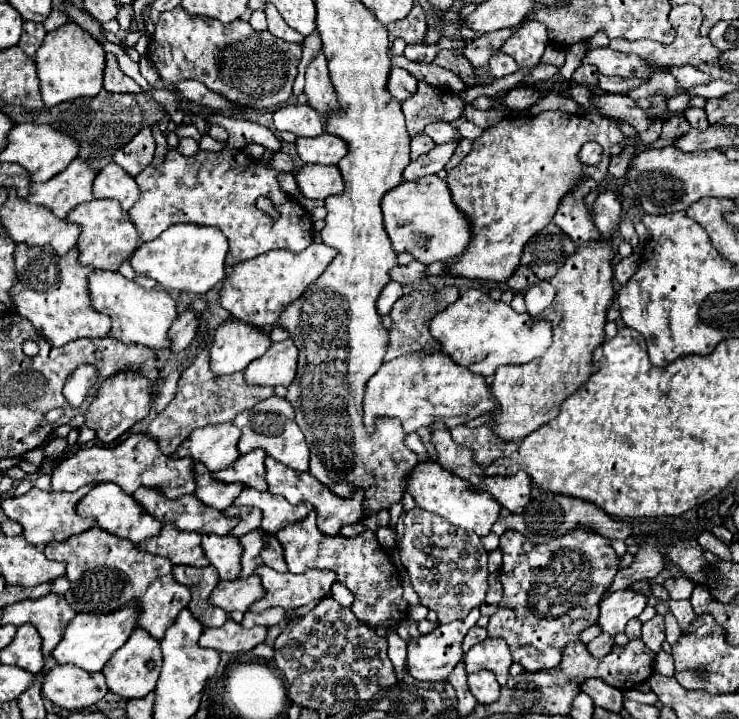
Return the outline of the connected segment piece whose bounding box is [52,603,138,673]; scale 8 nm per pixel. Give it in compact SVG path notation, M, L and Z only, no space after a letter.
M128 603L126 607L106 613L106 615L90 615L90 613L78 613L64 629L64 635L60 639L60 643L54 647L52 651L52 659L58 665L78 665L84 671L102 671L102 667L106 665L106 661L114 655L114 651L118 651L130 637L134 623L138 619L138 609L136 603Z

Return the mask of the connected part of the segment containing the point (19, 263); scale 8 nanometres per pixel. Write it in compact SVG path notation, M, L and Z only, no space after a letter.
M22 243L16 245L14 265L16 283L10 289L10 309L28 319L50 345L62 347L80 337L102 337L110 333L110 319L90 307L86 279L92 269L78 263L78 249L70 249L60 257L52 247L26 247Z

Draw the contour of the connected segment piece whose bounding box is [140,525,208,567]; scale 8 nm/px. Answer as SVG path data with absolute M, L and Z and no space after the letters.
M162 527L162 531L154 539L146 539L140 549L166 557L172 565L192 565L192 567L206 567L206 555L202 555L200 535L188 531L174 531L174 527Z

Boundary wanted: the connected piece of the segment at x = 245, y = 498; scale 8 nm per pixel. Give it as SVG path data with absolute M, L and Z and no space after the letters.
M244 487L242 493L234 499L236 507L258 507L262 511L262 523L260 529L268 533L278 533L286 523L294 523L294 519L304 519L308 511L312 509L310 503L300 503L300 505L290 505L282 495L272 495L272 493L262 493L252 487Z

